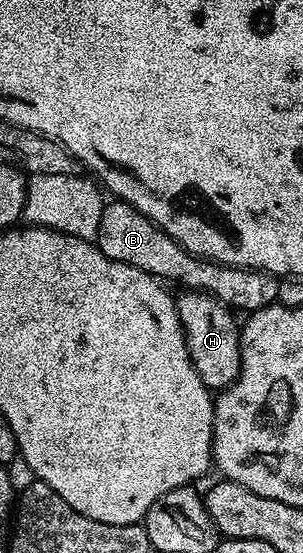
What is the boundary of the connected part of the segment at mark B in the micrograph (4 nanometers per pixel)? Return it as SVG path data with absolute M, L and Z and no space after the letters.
M119 199L109 200L105 204L95 244L99 245L105 255L118 263L130 263L130 267L138 267L165 282L177 281L178 284L184 285L180 287L185 290L208 293L233 311L244 309L245 314L250 314L267 305L277 304L278 280L272 274L237 269L231 265L217 265L214 261L195 257L177 241L170 239L170 235L161 231L153 221L146 219L146 215L142 215L133 205L127 205Z

